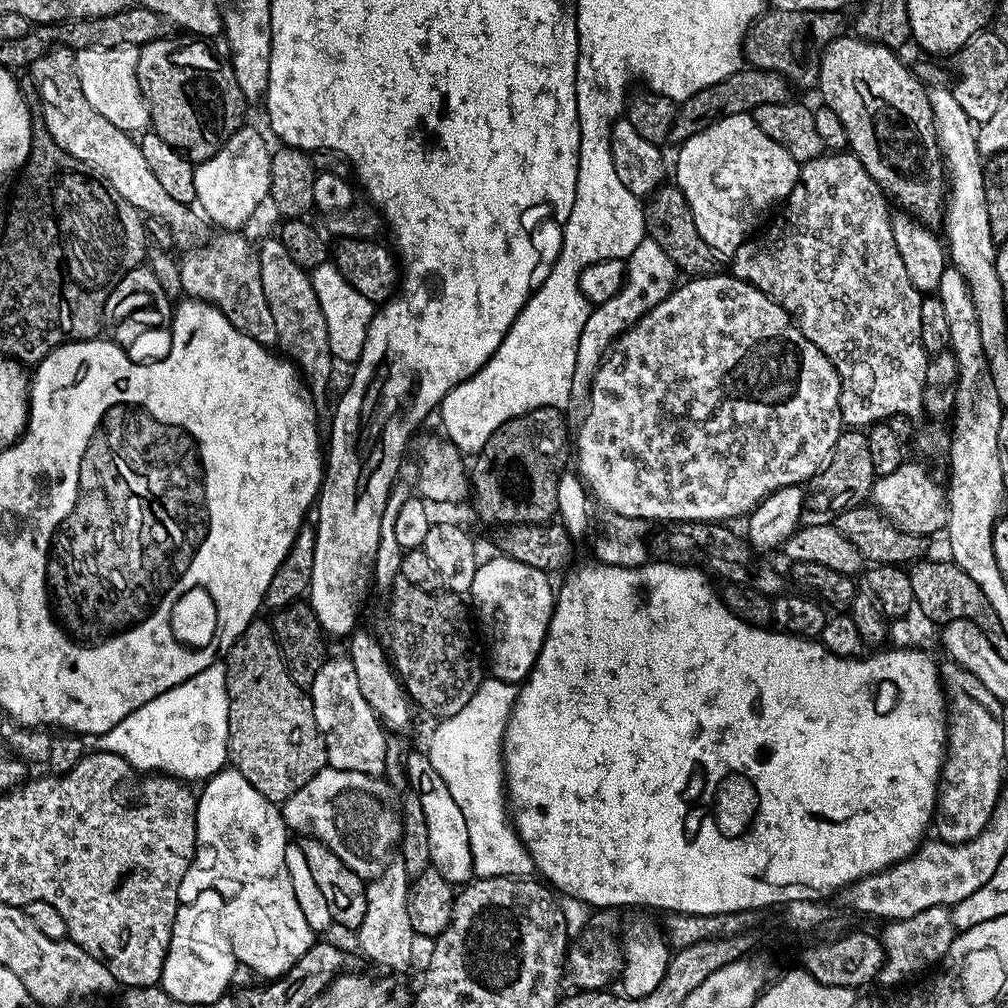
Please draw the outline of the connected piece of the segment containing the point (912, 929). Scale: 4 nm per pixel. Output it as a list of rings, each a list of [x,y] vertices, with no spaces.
[[[930,906],[930,910],[922,910],[922,914],[914,914],[914,918],[893,920],[883,925],[884,932],[879,938],[884,944],[884,965],[880,968],[879,983],[900,986],[903,980],[912,980],[923,974],[927,968],[941,963],[947,956],[954,942],[958,929],[952,921],[952,913],[945,906]]]

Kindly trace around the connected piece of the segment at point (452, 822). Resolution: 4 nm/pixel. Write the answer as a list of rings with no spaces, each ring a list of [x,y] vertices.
[[[409,751],[405,762],[409,777],[420,776],[418,795],[422,802],[422,811],[426,814],[426,830],[430,834],[431,867],[438,871],[454,886],[463,886],[473,879],[473,857],[470,844],[470,830],[466,830],[466,818],[462,818],[462,806],[454,802],[450,786],[442,782],[442,774],[434,770],[434,762],[423,751]]]

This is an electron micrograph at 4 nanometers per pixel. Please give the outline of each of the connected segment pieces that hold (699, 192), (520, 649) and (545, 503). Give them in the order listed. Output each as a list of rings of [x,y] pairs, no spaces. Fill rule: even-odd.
[[[734,114],[724,116],[721,120],[715,120],[709,128],[704,128],[698,134],[694,134],[688,140],[679,145],[680,153],[676,156],[676,180],[675,187],[682,190],[684,202],[689,212],[692,213],[692,221],[698,230],[698,234],[710,246],[713,253],[731,257],[737,252],[740,245],[746,239],[744,223],[748,216],[768,208],[772,200],[787,201],[792,187],[796,185],[796,179],[800,176],[800,164],[774,138],[762,134],[755,119],[748,114]]]
[[[501,554],[494,556],[493,560],[485,559],[474,574],[470,604],[479,631],[480,628],[484,631],[484,640],[488,643],[491,675],[507,684],[519,685],[532,672],[548,633],[554,607],[554,584],[552,588],[549,573],[542,569]]]
[[[535,408],[529,412],[523,412],[521,416],[515,416],[512,420],[507,420],[501,428],[496,431],[490,438],[490,442],[486,442],[486,446],[481,452],[475,453],[474,460],[476,465],[470,468],[470,488],[474,495],[471,497],[470,504],[476,507],[476,516],[484,524],[492,524],[491,526],[511,525],[511,524],[541,524],[546,525],[557,515],[558,509],[558,482],[560,481],[560,473],[565,471],[564,455],[570,452],[570,428],[568,432],[568,424],[564,421],[565,413],[558,408]]]

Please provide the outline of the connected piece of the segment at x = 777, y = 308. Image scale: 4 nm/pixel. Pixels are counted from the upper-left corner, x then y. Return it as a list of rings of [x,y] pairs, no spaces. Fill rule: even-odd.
[[[700,274],[695,278],[688,278],[688,280],[681,283],[679,286],[672,289],[672,293],[666,297],[662,302],[658,302],[658,306],[654,306],[654,310],[650,310],[631,328],[625,329],[623,333],[616,337],[611,347],[608,348],[607,353],[603,359],[603,363],[598,365],[596,373],[593,376],[592,387],[588,392],[586,399],[586,407],[588,406],[588,413],[584,416],[584,421],[580,424],[580,429],[575,429],[574,432],[574,456],[580,462],[578,472],[585,480],[586,487],[593,497],[596,496],[609,508],[609,513],[617,516],[628,516],[631,520],[644,520],[647,522],[675,522],[677,520],[711,520],[713,522],[732,522],[735,516],[741,518],[747,517],[752,509],[759,506],[762,500],[771,494],[771,492],[778,492],[793,486],[803,485],[808,482],[821,468],[824,467],[828,455],[833,448],[841,443],[840,428],[842,429],[842,421],[840,419],[840,375],[836,372],[836,367],[832,365],[830,360],[826,358],[826,354],[822,354],[822,350],[818,350],[818,346],[814,346],[814,342],[807,340],[803,334],[800,333],[799,328],[796,327],[793,317],[789,316],[788,311],[784,309],[781,304],[774,303],[767,294],[762,290],[758,290],[752,284],[747,284],[745,280],[738,280],[731,274],[725,276],[716,276],[717,274]]]

